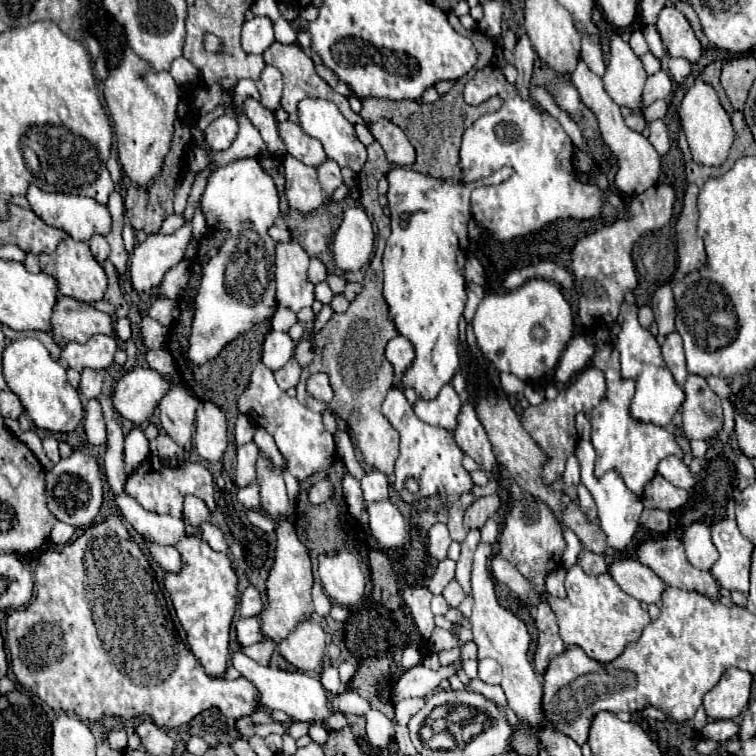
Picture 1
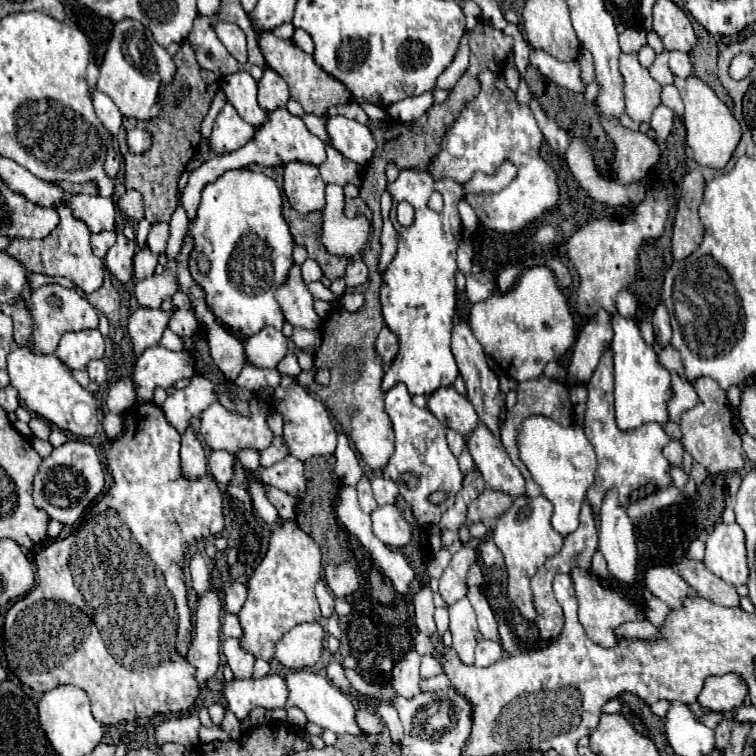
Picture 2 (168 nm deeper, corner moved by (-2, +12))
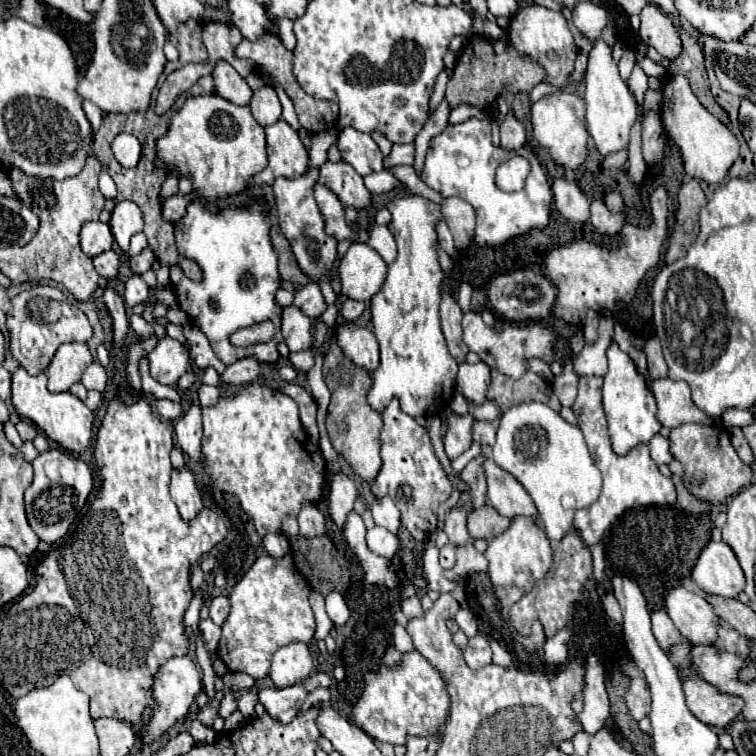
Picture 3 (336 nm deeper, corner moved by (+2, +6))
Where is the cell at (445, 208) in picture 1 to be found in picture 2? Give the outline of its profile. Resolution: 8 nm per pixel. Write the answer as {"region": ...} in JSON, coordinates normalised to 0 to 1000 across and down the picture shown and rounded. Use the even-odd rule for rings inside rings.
{"region":[[[667,214],[653,230],[630,228],[616,243],[606,243],[598,235],[578,237],[569,228],[553,228],[545,222],[529,225],[529,233],[521,238],[521,259],[516,291],[526,307],[526,331],[521,344],[513,349],[513,357],[505,362],[508,376],[503,384],[505,415],[511,431],[524,439],[529,463],[513,487],[505,516],[519,513],[524,505],[534,505],[540,519],[566,524],[585,511],[598,511],[606,497],[606,484],[595,463],[595,444],[601,434],[603,415],[603,331],[611,312],[611,294],[606,283],[606,267],[619,254],[656,254],[664,251],[683,233],[683,220],[677,214]],[[581,254],[587,259],[587,280],[574,280],[563,272],[569,257]],[[537,265],[548,272],[550,288],[545,299],[532,302],[521,288],[524,270]]]}

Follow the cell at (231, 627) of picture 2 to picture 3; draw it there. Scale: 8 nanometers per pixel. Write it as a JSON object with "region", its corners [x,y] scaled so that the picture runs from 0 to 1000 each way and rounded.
{"region":[[[278,817],[265,820],[265,823],[262,823],[262,839],[265,839],[270,854],[275,857],[275,862],[283,865],[288,849],[291,849],[291,828],[286,828]]]}

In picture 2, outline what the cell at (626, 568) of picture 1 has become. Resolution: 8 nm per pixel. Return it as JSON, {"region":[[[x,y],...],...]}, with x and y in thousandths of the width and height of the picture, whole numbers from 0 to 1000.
{"region":[[[862,749],[852,757],[852,775],[886,804],[899,804],[902,791],[918,780],[886,749]]]}

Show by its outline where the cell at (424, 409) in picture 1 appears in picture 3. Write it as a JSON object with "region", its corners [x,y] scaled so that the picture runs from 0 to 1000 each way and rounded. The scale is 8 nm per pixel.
{"region":[[[590,542],[585,548],[593,558],[593,571],[587,577],[587,595],[595,608],[606,606],[624,590],[624,558],[627,553],[622,548],[603,550],[598,542]]]}

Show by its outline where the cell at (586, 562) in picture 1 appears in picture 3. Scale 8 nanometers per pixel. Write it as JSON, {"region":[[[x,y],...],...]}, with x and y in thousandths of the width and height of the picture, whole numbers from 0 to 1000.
{"region":[[[802,786],[796,796],[799,796],[799,807],[802,807],[802,812],[804,812],[812,823],[823,823],[823,810],[820,810],[820,802],[817,802],[815,791],[812,791],[810,786]]]}

